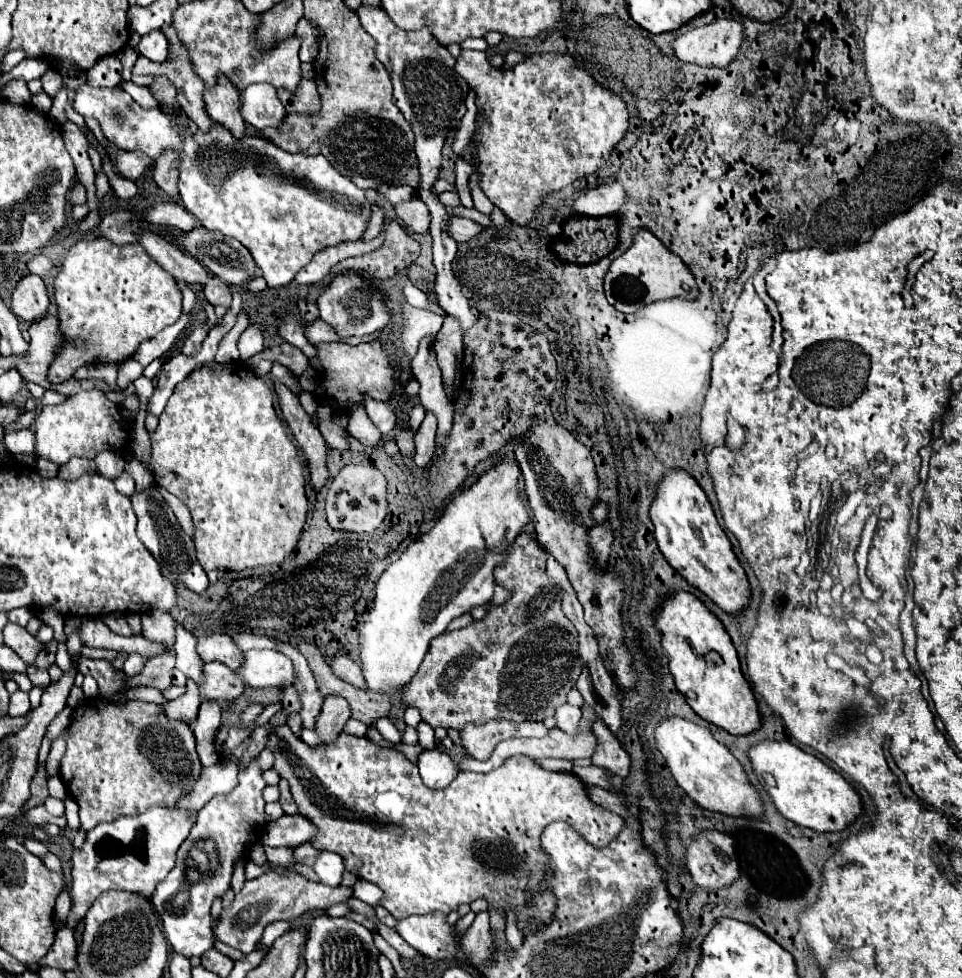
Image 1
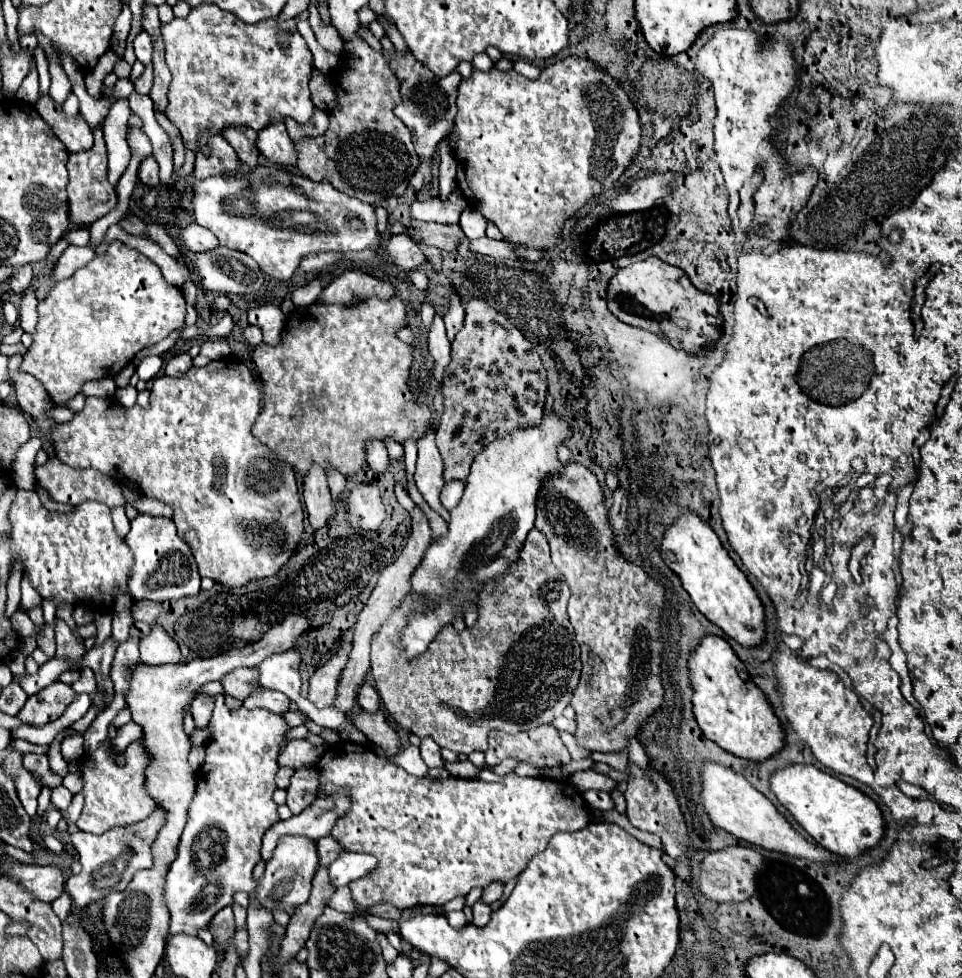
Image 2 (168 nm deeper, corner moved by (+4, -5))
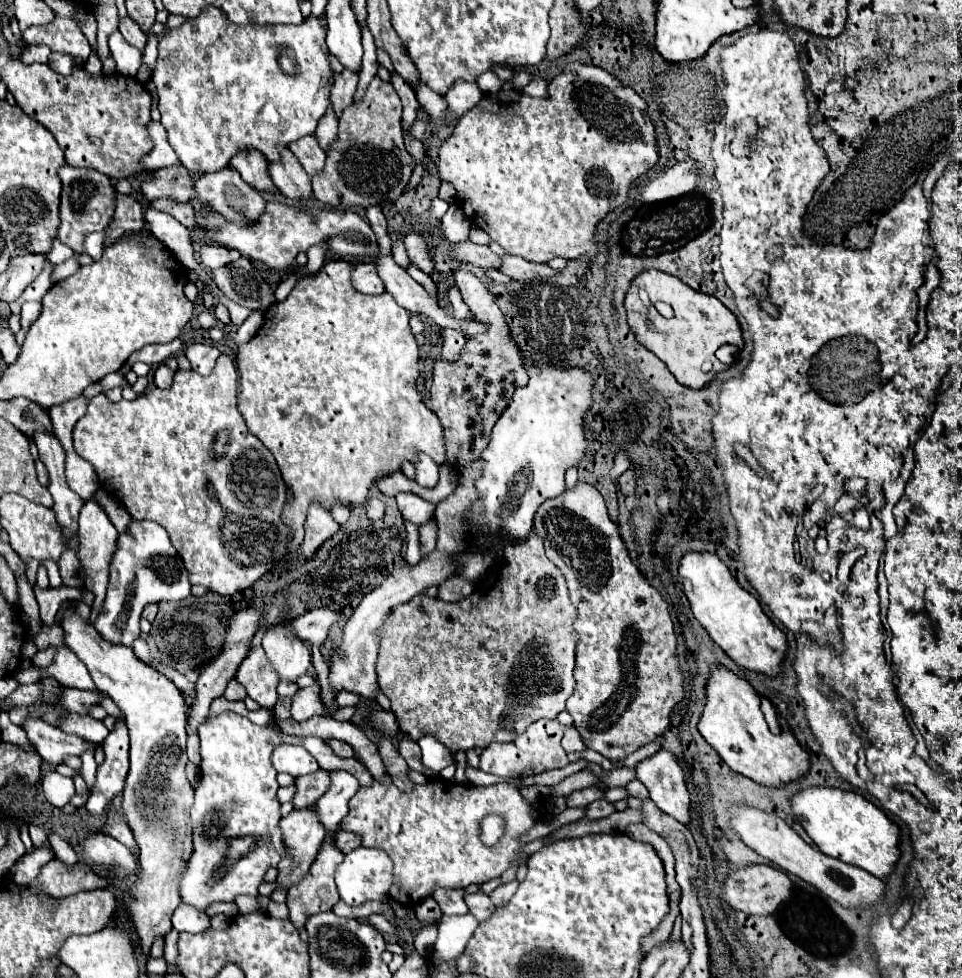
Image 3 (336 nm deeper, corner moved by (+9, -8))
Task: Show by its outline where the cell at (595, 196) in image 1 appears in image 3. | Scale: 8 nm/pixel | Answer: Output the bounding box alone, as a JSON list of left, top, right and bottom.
[640,161,700,203]

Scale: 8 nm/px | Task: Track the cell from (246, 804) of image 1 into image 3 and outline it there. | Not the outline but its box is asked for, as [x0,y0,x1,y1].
[180,711,372,911]

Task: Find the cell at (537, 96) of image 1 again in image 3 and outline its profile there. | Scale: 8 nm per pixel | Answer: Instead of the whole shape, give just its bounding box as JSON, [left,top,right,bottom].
[438,63,658,263]

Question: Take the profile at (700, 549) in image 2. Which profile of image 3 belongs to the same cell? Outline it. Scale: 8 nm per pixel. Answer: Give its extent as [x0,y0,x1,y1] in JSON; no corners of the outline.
[678,551,786,675]

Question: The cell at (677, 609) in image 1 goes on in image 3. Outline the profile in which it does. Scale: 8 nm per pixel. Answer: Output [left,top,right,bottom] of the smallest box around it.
[698,665,808,785]

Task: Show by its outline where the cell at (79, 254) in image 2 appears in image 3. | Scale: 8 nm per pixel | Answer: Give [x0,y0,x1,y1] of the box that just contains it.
[21,301,42,331]

